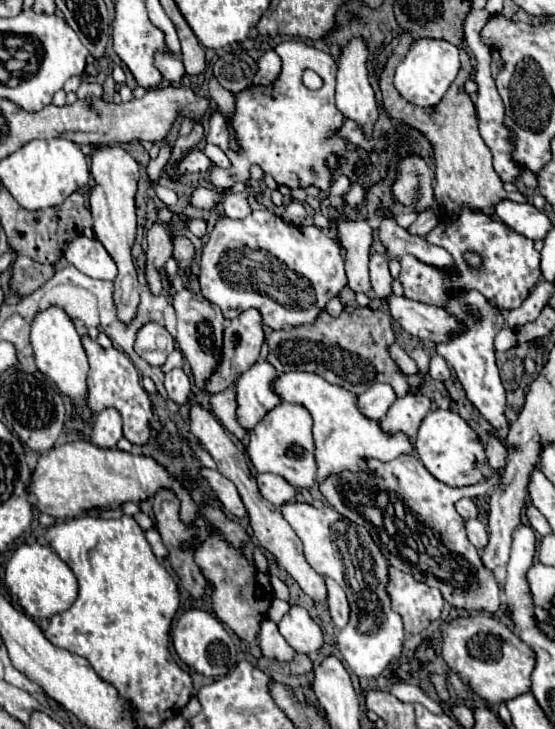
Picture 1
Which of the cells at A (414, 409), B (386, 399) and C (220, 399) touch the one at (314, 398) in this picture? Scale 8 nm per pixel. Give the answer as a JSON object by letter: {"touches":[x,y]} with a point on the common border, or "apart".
{"A":{"touches":[394,432]},"B":{"touches":[363,413]},"C":"apart"}

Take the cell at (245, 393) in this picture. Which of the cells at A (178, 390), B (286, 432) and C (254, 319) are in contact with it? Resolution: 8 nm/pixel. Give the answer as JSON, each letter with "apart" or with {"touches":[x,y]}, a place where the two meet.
{"A":"apart","B":{"touches":[265,415]},"C":{"touches":[244,370]}}

